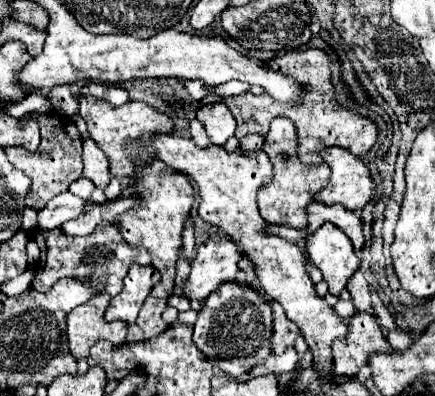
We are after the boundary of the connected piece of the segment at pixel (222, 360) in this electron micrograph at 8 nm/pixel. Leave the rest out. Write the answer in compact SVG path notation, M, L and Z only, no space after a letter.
M231 280L227 284L221 284L221 288L213 292L213 296L207 296L203 300L203 308L199 310L195 322L193 342L217 368L221 368L231 378L237 378L271 356L273 352L271 336L273 336L271 304L253 286Z

